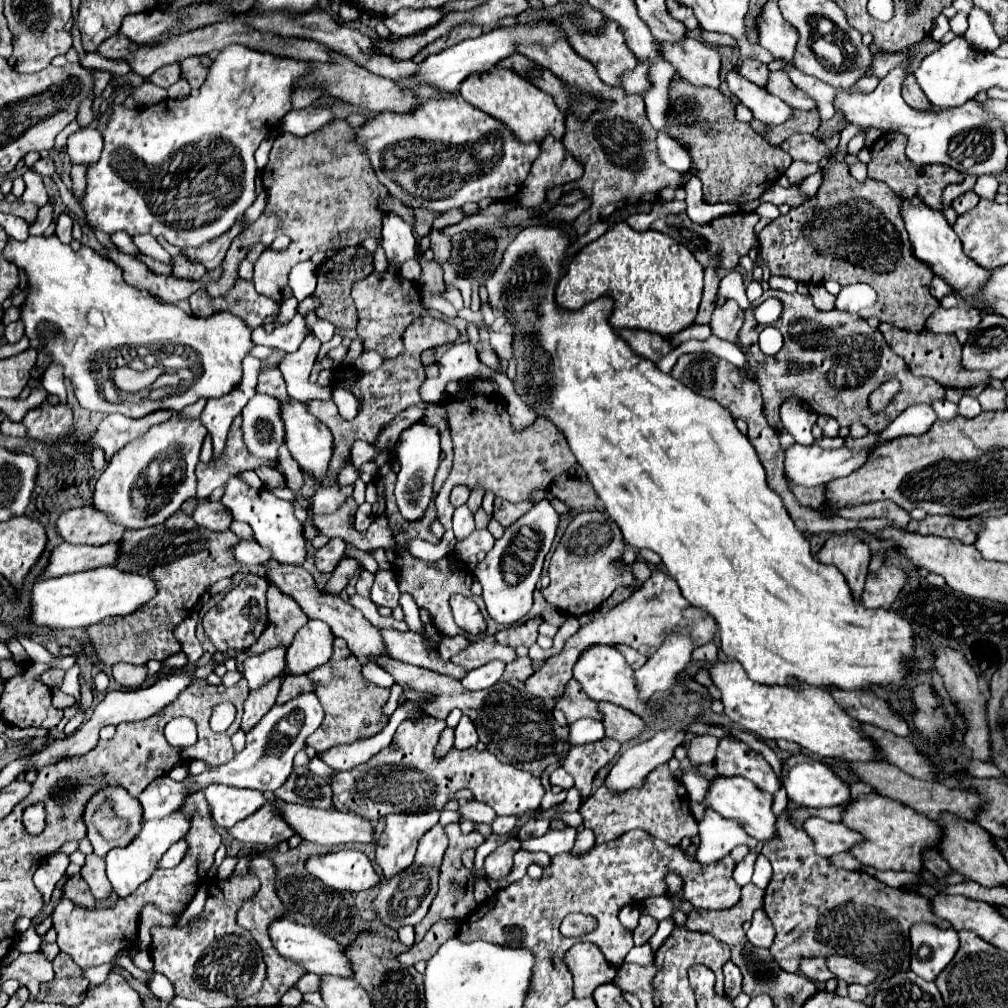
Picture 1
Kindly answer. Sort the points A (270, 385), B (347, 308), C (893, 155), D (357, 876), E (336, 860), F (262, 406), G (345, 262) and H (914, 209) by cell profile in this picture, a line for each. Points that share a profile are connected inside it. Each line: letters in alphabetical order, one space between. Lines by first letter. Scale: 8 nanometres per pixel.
A
B G
C
D E
F
H

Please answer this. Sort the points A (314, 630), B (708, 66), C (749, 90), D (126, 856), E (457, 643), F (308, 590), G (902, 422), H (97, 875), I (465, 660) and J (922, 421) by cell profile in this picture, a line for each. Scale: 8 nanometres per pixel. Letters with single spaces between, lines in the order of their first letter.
A
B
C
D
E
F
G J
H
I

